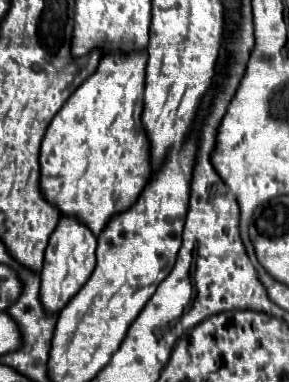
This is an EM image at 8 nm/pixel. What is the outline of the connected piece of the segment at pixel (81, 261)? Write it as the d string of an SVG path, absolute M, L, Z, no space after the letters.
M61 216L57 230L53 230L49 238L41 270L41 302L49 312L59 312L79 292L83 282L89 280L95 268L95 248L97 238L87 224L79 222L75 216Z

